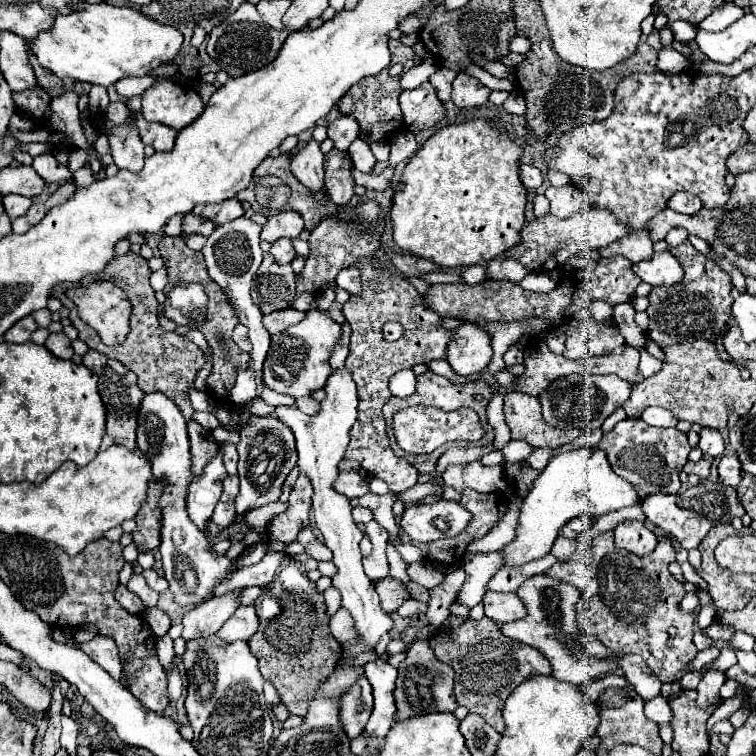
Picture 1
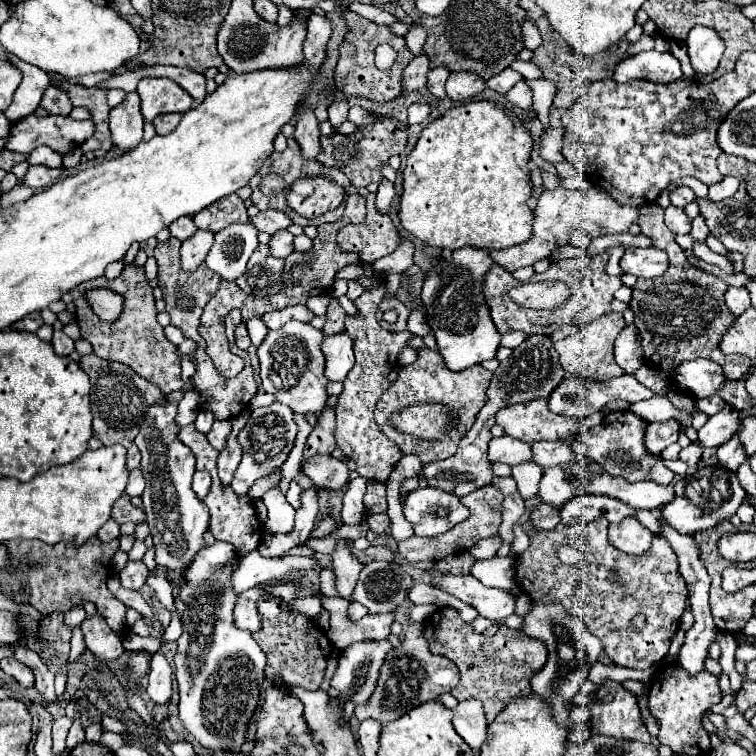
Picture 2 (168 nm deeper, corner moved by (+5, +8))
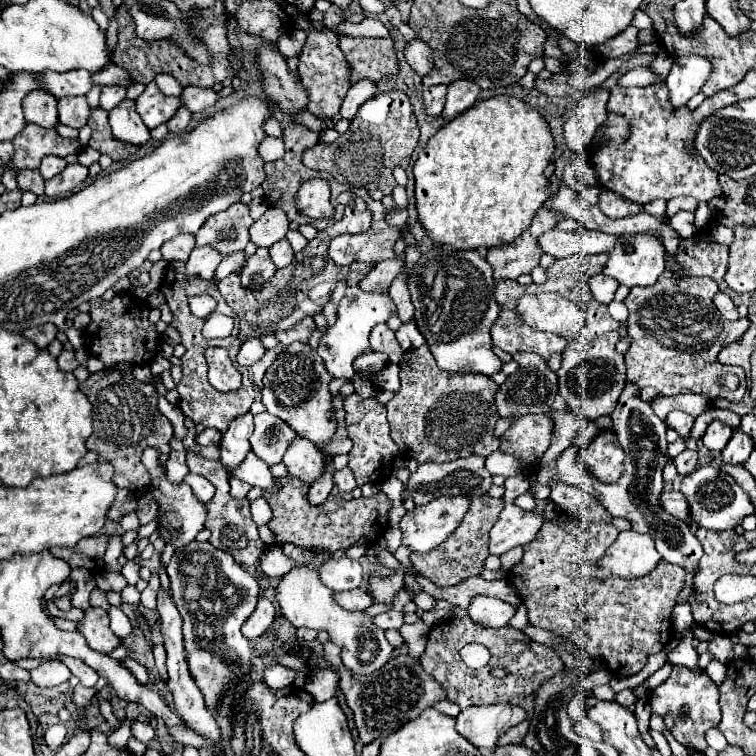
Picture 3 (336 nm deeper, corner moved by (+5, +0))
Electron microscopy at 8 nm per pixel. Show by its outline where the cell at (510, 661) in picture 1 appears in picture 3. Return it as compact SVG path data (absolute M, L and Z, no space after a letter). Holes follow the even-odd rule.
M463 617L463 619L447 619L439 625L435 625L429 633L427 649L421 655L421 665L425 673L429 673L433 679L445 687L447 699L457 703L461 709L467 709L471 705L495 705L495 703L509 703L509 705L521 705L527 711L527 719L515 727L511 727L507 733L503 733L497 741L497 745L509 745L509 743L521 743L523 737L527 735L531 717L533 717L533 699L537 693L537 687L545 683L545 679L551 679L553 675L561 673L565 669L561 657L535 641L531 641L523 631L513 629L513 627L501 627L501 629L487 629L481 627L479 623L473 623L473 619ZM469 643L481 643L491 651L489 665L483 669L469 669L459 651L461 647ZM493 667L505 667L509 671L507 677L495 679L489 675L489 669Z

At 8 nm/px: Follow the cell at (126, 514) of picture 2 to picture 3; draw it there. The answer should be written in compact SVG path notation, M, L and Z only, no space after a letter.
M119 489L117 495L115 495L115 501L111 503L109 511L107 511L107 517L111 521L119 521L121 515L129 513L129 511L135 511L137 509L137 499L133 495L133 491L129 489Z

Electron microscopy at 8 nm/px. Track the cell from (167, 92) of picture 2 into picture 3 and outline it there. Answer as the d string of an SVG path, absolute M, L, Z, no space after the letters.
M151 81L145 87L145 91L137 97L135 103L137 103L137 113L141 115L143 123L149 129L155 129L157 125L167 123L177 113L177 109L183 105L181 99L163 95L155 81Z

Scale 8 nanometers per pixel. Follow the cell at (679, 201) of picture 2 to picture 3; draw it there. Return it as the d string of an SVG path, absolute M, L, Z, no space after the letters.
M673 197L667 201L667 217L673 217L679 211L695 211L697 209L697 201L693 201L691 197Z

